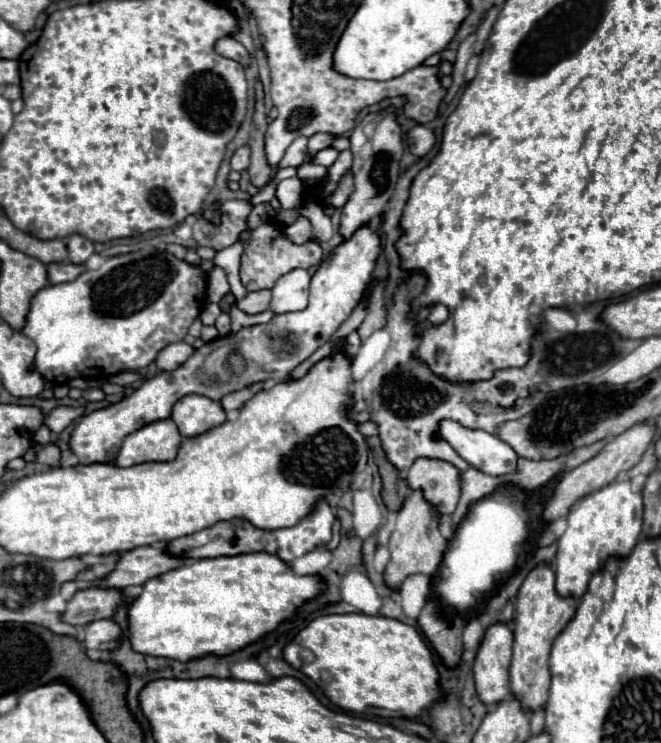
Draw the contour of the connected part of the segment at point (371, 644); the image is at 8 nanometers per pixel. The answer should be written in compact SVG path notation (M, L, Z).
M346 613L322 615L312 619L284 647L284 661L310 677L318 689L340 709L354 713L374 713L380 717L416 717L438 699L438 671L432 661L432 651L418 631L398 619L382 615Z

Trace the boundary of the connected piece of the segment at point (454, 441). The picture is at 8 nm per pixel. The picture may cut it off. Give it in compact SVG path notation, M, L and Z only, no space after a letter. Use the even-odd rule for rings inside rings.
M442 421L440 435L458 451L462 459L486 475L498 477L518 471L516 451L496 435L466 429L456 421Z

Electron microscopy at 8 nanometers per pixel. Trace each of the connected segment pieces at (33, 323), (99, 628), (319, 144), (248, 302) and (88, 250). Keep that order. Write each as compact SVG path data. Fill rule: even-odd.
M136 251L110 257L100 269L84 271L70 283L48 285L38 291L30 303L26 325L20 331L36 343L34 369L46 381L66 383L74 377L102 379L120 371L144 369L166 345L182 341L192 321L200 315L204 299L206 279L198 265L180 261L170 253L146 255L146 251Z
M102 619L86 625L84 629L84 647L98 651L114 651L118 647L120 627L112 619Z
M318 133L318 135L312 135L310 141L308 141L308 153L310 153L310 159L314 159L314 155L326 147L330 147L334 141L334 137L326 135L326 133Z
M248 291L242 299L236 301L238 309L242 309L244 313L262 313L268 309L268 303L270 303L270 297L272 293L270 291Z
M82 235L68 237L66 247L68 247L70 261L76 263L76 265L84 265L88 261L88 257L94 253L94 243L88 241L88 239L84 239Z

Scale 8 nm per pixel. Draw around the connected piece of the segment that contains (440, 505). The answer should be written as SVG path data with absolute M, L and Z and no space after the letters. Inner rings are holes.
M416 459L406 473L410 489L420 489L438 515L452 515L460 499L460 473L454 465L434 459Z

